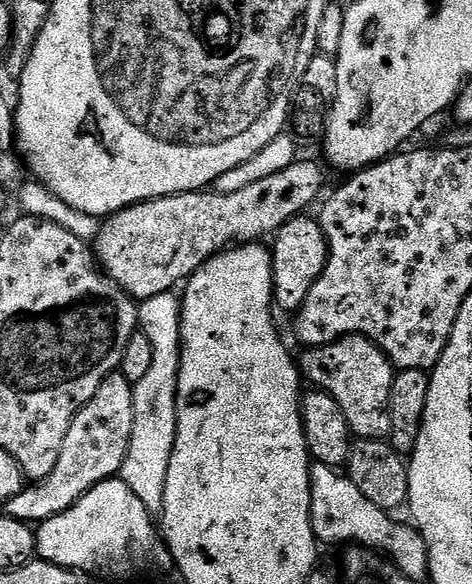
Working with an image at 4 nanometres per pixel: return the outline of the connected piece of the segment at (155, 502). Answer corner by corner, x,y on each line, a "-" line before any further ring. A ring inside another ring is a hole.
173,291
156,294
138,304
138,326
151,343
152,362
144,378
133,383
132,438
120,473
120,478
126,483
128,490
132,490
132,494
136,494
136,498
140,498
140,502
144,502
144,506
152,514
161,513
164,506
164,486
168,478
168,462
172,462
172,450
176,442
176,386
182,357
182,302
177,295
174,295

